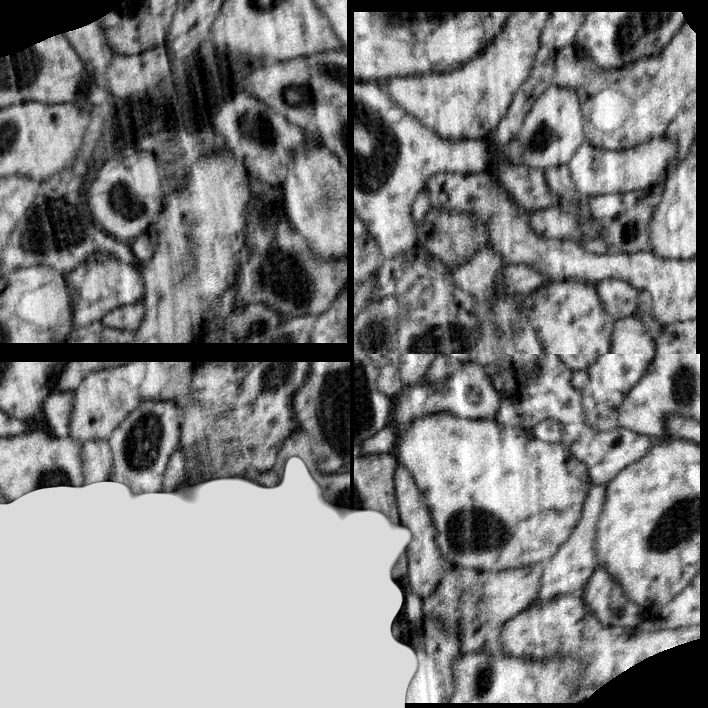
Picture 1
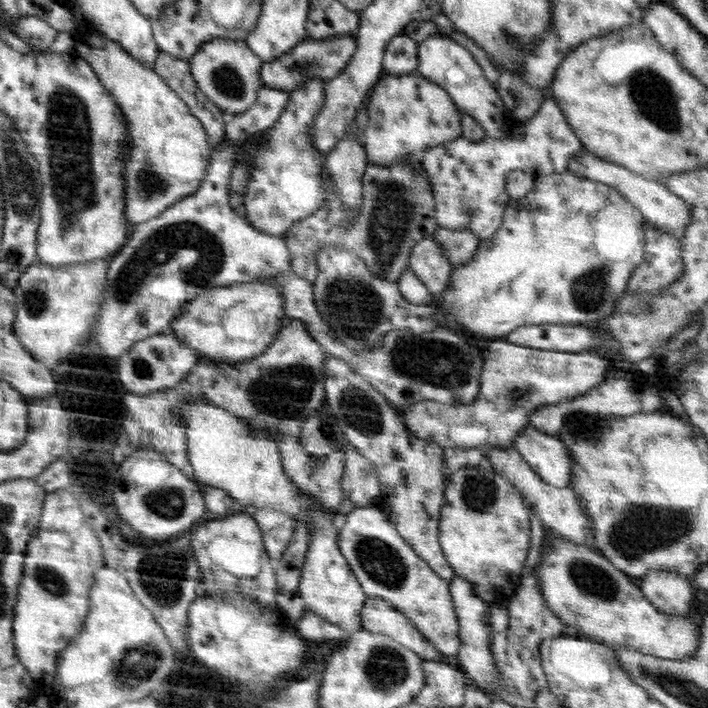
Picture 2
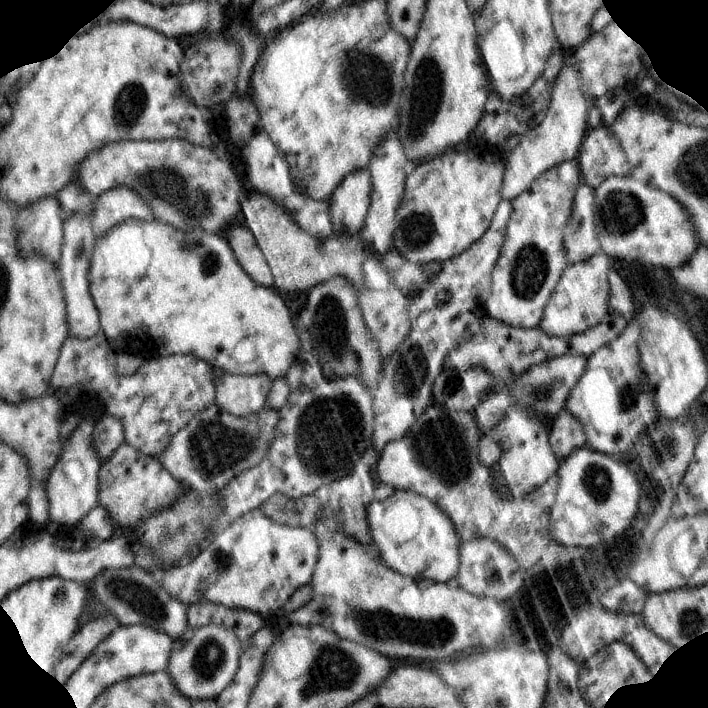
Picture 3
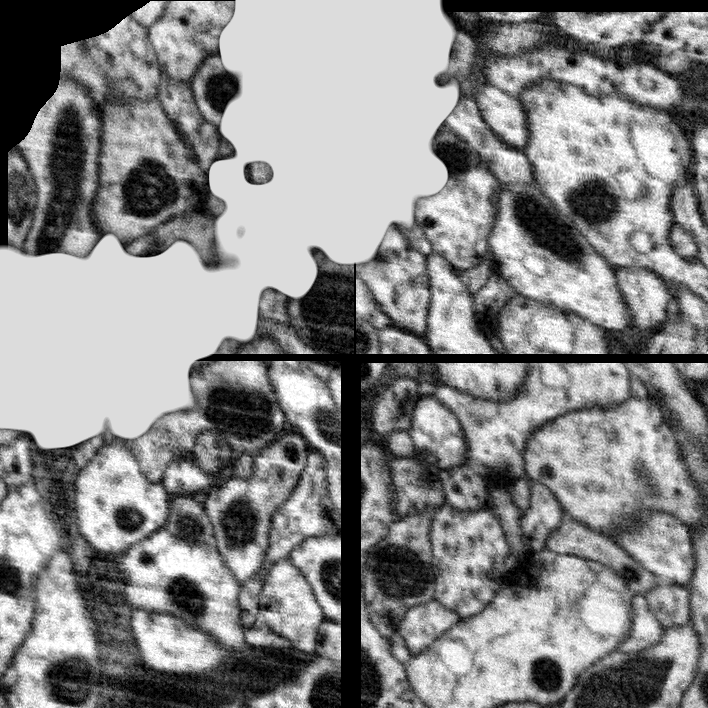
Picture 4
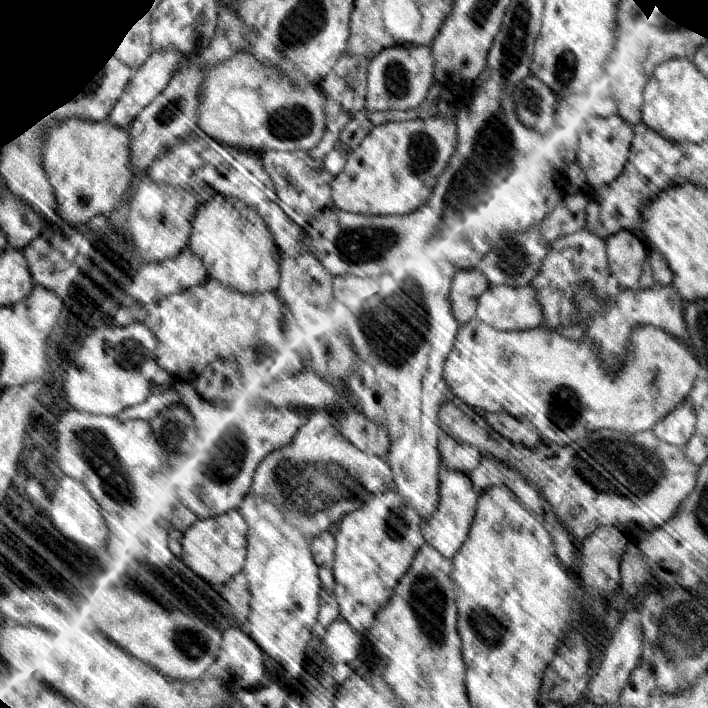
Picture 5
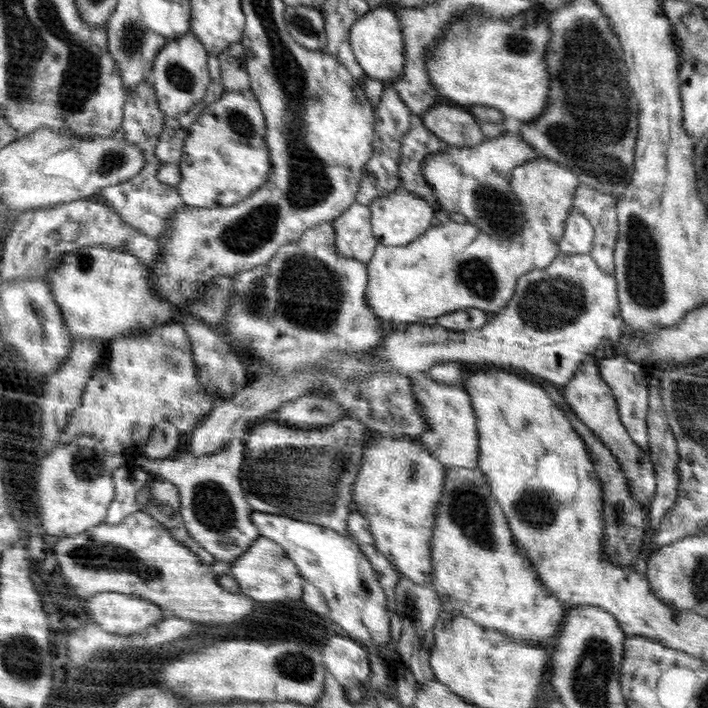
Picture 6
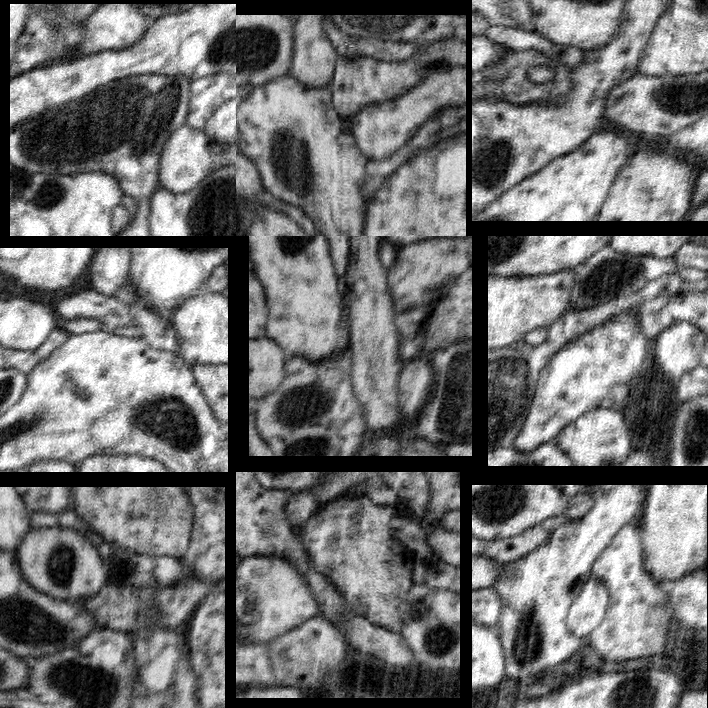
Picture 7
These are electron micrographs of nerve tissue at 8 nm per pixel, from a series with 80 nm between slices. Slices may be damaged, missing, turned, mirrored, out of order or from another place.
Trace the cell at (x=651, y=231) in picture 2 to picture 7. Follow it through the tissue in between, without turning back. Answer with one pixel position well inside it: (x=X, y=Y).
(x=233, y=121)

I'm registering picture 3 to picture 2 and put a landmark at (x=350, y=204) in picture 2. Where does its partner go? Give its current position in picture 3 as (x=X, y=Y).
(x=242, y=490)

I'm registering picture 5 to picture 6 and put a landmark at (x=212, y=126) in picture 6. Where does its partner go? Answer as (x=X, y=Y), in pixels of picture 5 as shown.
(x=393, y=139)

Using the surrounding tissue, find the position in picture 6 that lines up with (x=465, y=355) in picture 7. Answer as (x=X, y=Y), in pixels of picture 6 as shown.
(x=329, y=462)

